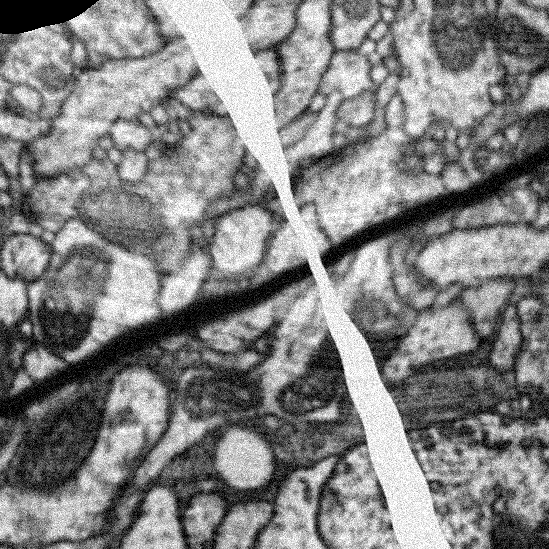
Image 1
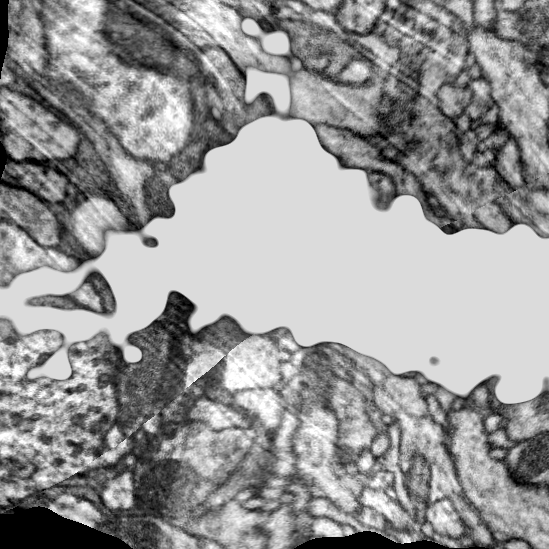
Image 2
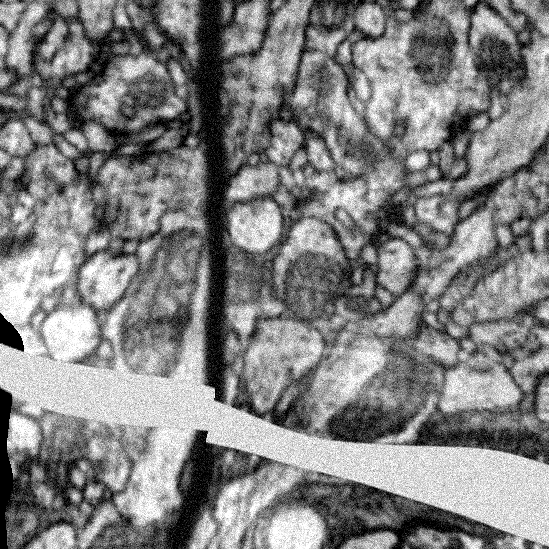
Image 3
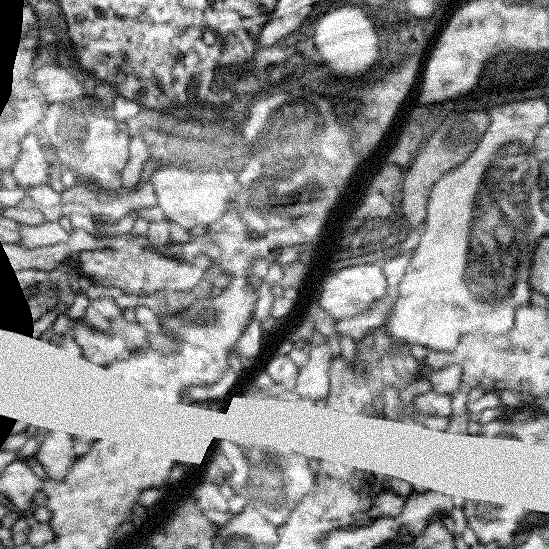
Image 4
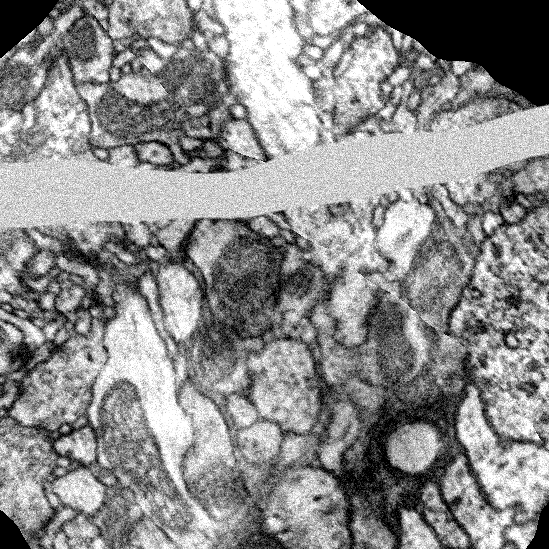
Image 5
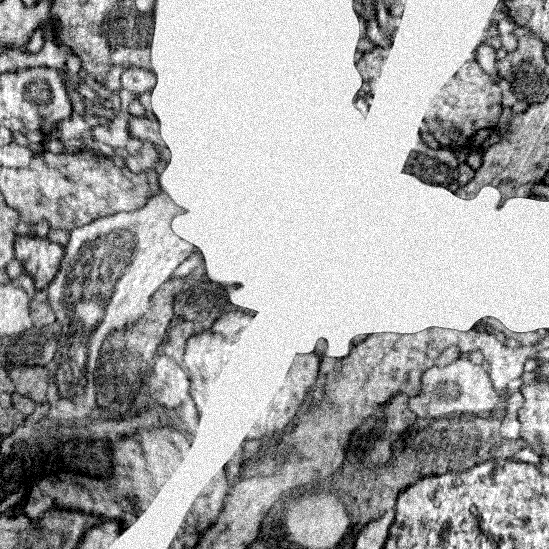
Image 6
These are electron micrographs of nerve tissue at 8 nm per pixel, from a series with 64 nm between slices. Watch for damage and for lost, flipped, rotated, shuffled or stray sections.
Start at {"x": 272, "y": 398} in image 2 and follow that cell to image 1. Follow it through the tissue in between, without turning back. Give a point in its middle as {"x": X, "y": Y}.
{"x": 489, "y": 302}

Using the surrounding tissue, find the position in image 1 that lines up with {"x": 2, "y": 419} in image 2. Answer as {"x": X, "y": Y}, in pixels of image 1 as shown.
{"x": 505, "y": 524}

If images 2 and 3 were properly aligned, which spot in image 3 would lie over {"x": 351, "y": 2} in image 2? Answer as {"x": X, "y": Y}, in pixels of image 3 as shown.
{"x": 89, "y": 300}

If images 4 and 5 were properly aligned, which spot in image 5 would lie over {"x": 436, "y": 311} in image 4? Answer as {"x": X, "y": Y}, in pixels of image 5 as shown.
{"x": 131, "y": 353}

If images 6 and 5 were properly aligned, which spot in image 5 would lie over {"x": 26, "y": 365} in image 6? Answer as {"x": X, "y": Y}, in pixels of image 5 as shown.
{"x": 131, "y": 523}

